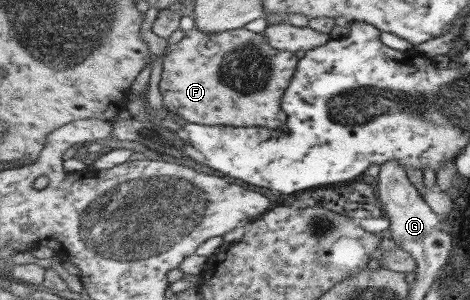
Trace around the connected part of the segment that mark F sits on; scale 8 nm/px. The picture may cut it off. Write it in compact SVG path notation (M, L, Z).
M194 26L187 31L187 36L182 42L167 48L161 63L159 90L167 109L195 124L234 127L260 125L271 129L282 129L288 126L290 114L290 111L282 107L283 96L296 74L300 59L294 52L274 48L262 33L256 34L241 28L204 34Z

